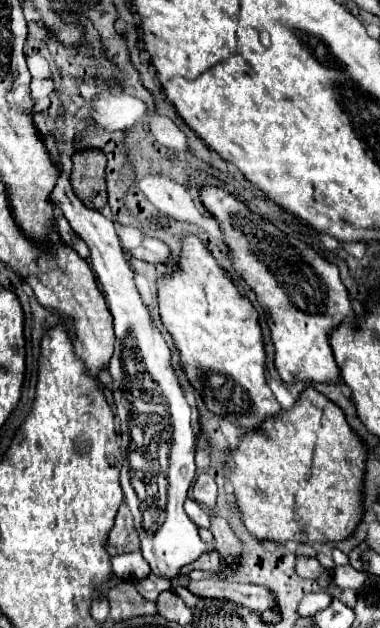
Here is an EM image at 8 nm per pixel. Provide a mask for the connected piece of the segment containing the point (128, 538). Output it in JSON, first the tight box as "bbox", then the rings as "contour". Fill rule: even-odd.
{"bbox":[106,501,140,557],"contour":[[[122,501],[120,509],[116,513],[114,527],[108,533],[106,551],[114,557],[120,553],[130,553],[130,551],[138,551],[138,549],[140,549],[140,537],[138,537],[138,531],[134,527],[132,513],[130,513],[126,501]]]}

